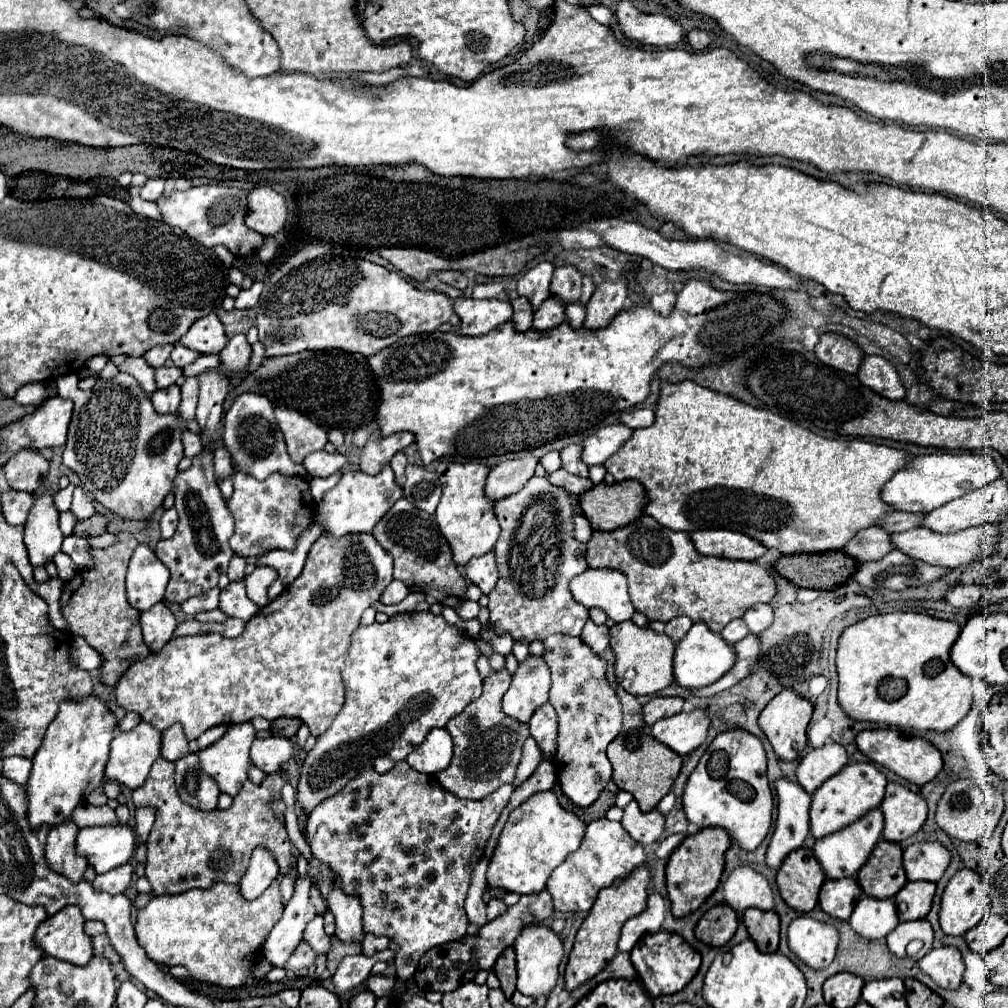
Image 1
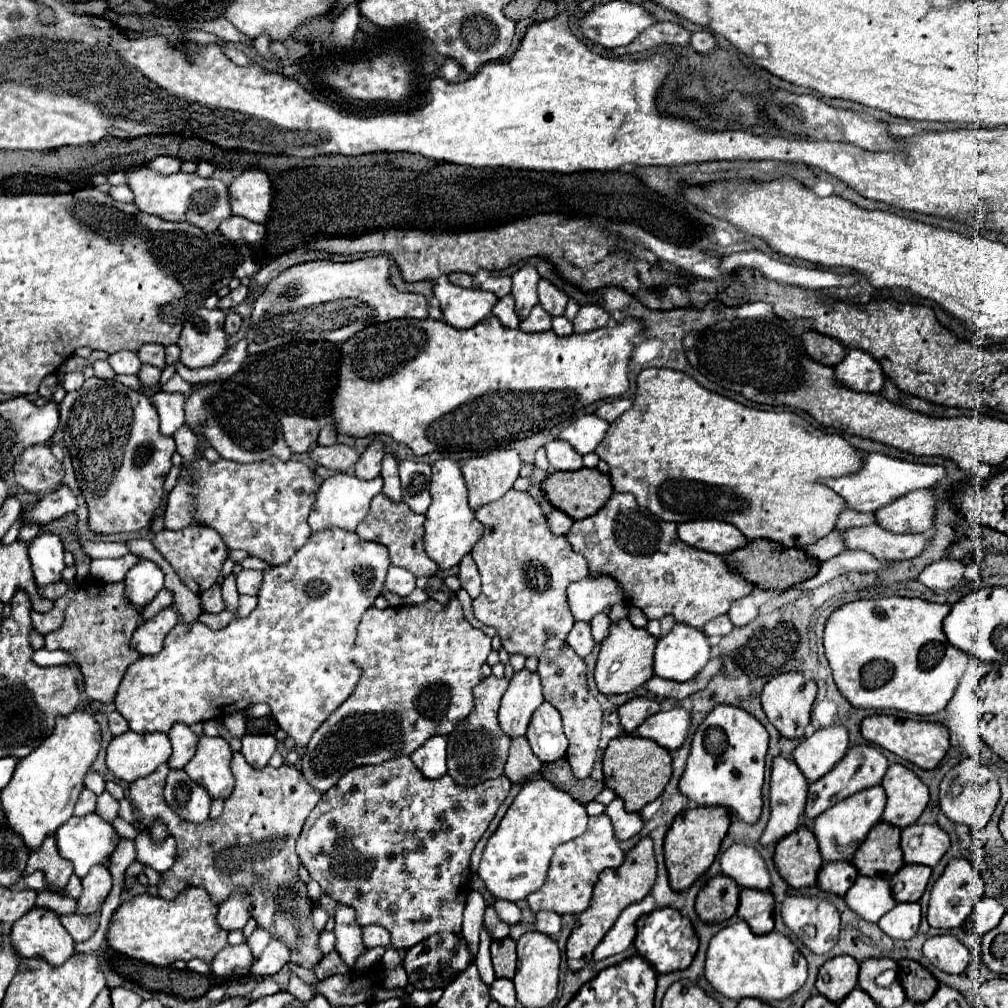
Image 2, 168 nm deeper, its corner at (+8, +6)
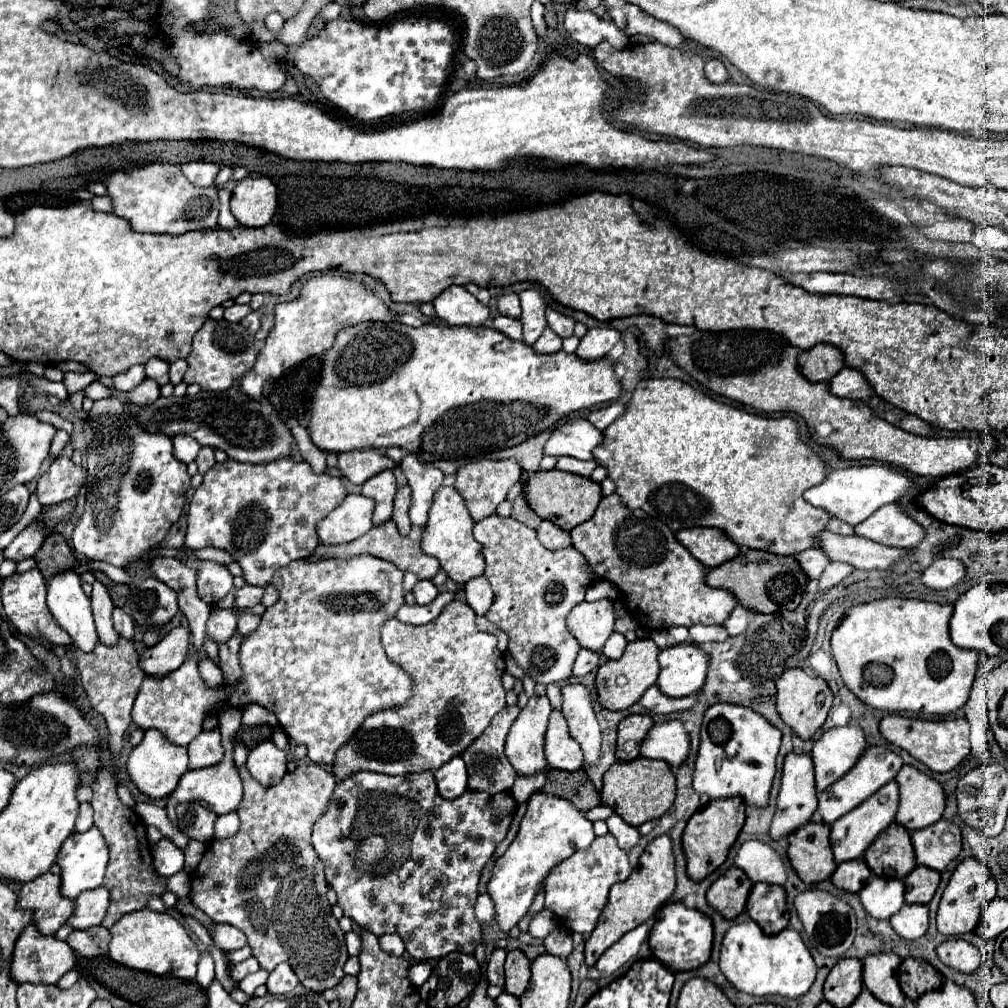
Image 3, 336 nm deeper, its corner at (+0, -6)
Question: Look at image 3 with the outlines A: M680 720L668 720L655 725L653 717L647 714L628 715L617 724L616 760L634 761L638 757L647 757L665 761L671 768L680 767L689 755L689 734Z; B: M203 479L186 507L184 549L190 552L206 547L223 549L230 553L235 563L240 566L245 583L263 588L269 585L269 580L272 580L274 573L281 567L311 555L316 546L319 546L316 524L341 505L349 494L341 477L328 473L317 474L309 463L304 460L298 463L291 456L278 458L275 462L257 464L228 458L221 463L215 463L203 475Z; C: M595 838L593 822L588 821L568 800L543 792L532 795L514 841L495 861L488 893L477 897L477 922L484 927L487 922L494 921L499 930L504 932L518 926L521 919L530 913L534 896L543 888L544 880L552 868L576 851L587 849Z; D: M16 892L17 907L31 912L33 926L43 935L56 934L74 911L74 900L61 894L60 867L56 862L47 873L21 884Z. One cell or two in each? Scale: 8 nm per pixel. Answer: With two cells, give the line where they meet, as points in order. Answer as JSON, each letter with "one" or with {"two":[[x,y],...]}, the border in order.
{"A":{"two":[[654,723],[641,740],[639,747],[640,755]]},"B":"one","C":{"two":[[487,893],[494,907],[493,920]]},"D":"one"}

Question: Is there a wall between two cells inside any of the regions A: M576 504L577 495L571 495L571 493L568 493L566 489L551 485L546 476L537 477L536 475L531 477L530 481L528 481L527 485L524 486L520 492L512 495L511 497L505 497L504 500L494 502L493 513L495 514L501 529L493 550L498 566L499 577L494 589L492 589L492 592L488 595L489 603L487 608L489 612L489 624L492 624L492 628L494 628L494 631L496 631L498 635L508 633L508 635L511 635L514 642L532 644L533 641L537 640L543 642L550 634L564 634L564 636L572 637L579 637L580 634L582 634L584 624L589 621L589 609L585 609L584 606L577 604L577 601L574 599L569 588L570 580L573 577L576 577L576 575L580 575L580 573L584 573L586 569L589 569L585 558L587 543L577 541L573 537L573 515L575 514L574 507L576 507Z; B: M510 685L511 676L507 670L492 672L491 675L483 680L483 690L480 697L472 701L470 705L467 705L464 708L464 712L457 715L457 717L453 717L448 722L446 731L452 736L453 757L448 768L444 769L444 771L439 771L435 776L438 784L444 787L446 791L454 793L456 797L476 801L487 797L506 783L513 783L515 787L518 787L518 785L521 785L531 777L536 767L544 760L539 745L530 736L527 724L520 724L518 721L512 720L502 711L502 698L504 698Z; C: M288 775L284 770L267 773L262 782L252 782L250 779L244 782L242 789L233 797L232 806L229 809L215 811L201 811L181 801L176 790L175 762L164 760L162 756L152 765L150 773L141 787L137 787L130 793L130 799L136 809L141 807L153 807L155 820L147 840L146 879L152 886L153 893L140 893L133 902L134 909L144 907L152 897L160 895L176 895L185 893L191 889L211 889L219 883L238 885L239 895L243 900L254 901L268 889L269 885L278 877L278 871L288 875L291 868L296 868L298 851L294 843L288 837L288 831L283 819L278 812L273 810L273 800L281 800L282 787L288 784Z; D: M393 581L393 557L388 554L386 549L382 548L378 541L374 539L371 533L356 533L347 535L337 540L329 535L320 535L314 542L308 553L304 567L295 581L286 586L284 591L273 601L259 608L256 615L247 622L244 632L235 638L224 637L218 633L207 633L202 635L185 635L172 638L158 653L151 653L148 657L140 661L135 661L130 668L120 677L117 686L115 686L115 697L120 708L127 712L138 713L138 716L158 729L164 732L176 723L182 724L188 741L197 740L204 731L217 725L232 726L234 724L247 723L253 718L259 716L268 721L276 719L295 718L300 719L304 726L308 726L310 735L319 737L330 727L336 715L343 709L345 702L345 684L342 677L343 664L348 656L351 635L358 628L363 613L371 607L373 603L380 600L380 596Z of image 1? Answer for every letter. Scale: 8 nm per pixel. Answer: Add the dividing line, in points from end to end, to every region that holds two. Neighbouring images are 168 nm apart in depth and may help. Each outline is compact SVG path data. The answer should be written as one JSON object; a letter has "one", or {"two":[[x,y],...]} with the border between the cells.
{"A":"one","B":{"two":[[529,735],[523,743],[520,759],[515,768],[513,782]]},"C":{"two":[[279,869],[271,854],[265,848],[257,847],[251,853],[247,868],[238,885]]},"D":"one"}

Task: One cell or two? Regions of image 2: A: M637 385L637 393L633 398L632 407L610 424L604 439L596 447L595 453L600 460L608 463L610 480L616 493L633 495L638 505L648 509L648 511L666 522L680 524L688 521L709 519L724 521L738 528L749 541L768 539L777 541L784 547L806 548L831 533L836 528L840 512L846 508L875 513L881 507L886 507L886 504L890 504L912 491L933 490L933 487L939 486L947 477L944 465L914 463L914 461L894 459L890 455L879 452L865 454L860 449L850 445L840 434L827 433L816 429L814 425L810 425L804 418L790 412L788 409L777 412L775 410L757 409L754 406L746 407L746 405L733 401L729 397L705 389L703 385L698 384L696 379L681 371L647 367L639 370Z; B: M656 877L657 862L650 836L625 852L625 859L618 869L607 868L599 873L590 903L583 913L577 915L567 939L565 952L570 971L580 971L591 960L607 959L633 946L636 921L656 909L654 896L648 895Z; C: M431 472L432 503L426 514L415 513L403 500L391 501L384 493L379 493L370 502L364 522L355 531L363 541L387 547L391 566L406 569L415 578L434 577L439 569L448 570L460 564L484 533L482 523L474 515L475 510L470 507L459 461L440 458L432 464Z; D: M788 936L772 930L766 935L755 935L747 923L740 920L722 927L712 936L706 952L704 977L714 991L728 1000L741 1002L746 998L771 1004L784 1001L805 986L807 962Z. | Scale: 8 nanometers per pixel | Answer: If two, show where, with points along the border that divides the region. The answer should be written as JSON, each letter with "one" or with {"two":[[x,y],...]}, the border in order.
{"A":{"two":[[865,454],[858,470],[822,481],[838,494],[848,507]]},"B":{"two":[[647,896],[630,904],[618,916],[595,947],[593,959]]},"C":{"two":[[425,514],[423,547],[439,568]]},"D":"one"}

